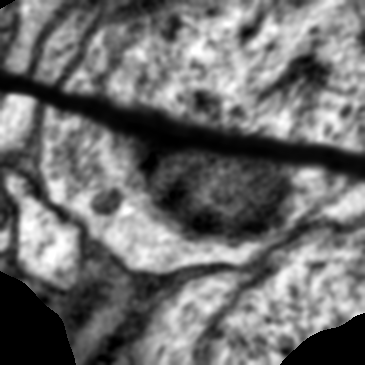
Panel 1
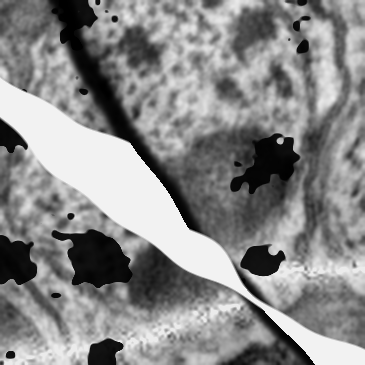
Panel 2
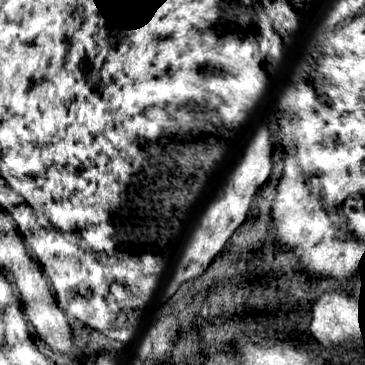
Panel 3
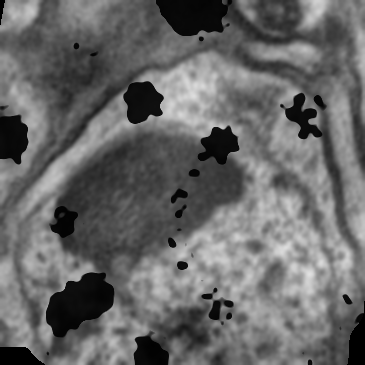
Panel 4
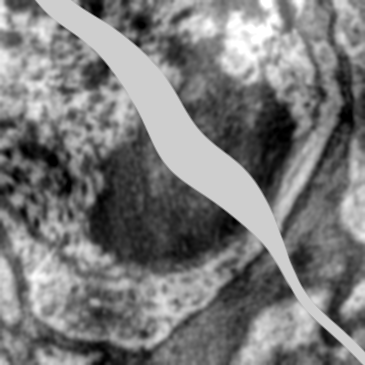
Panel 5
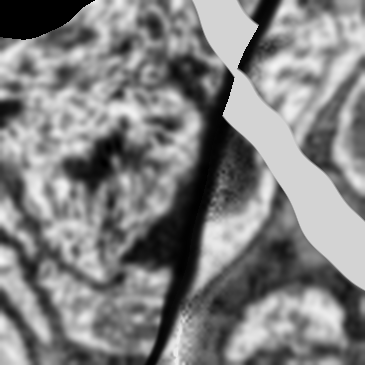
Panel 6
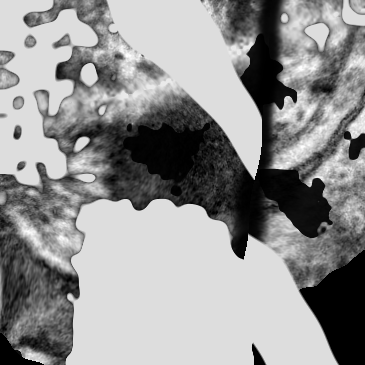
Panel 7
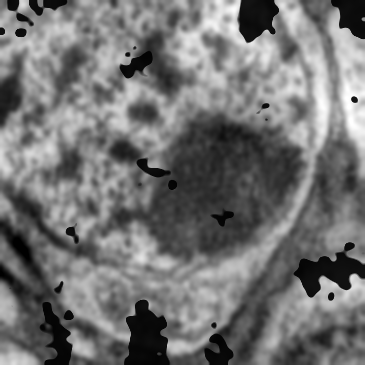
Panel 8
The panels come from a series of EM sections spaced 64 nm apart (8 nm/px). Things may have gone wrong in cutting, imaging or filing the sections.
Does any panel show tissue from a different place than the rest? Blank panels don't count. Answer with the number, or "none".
none

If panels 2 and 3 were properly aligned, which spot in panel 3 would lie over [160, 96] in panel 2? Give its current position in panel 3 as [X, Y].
[132, 68]

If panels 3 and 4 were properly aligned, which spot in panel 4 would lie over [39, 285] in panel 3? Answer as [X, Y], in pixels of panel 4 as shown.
[334, 133]

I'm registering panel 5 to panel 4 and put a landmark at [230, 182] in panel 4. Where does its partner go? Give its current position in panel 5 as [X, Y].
[101, 226]

